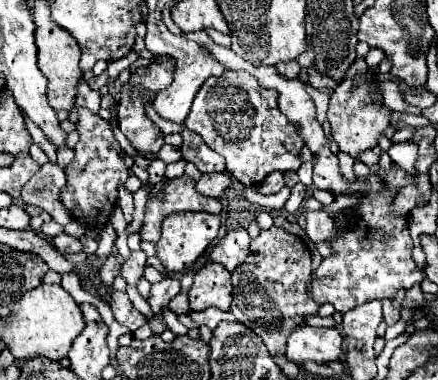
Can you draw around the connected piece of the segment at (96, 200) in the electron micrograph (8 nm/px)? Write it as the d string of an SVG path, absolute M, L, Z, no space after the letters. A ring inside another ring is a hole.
M79 108L77 112L79 122L75 124L75 130L79 132L79 142L75 146L75 158L65 166L67 186L63 186L63 194L59 194L59 198L63 198L63 206L75 220L87 228L99 230L109 222L119 200L117 190L129 178L129 170L121 160L121 146L113 138L109 122L85 108Z

